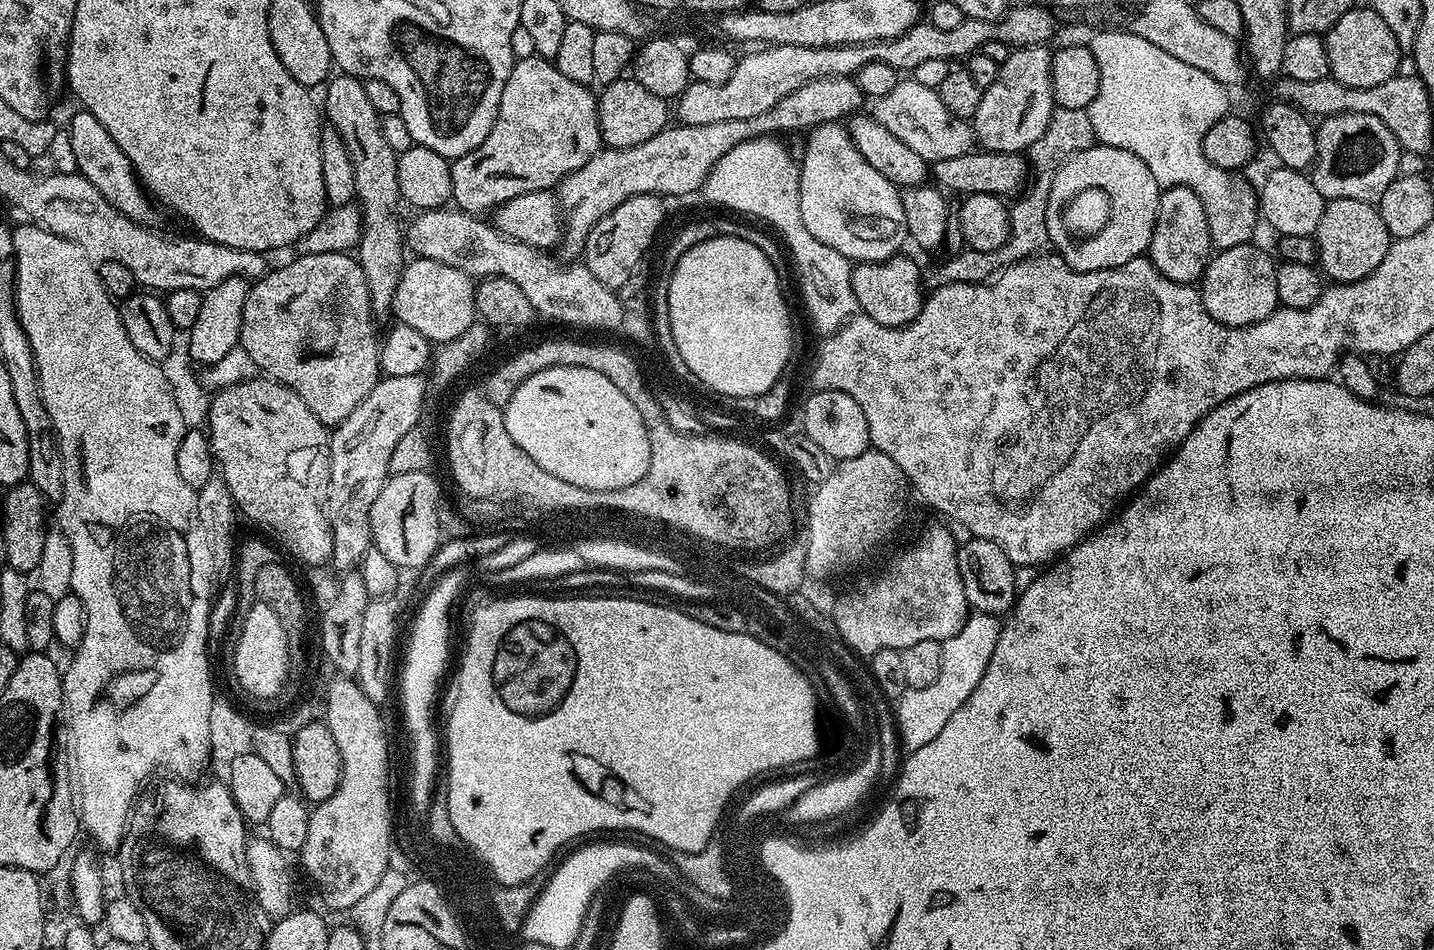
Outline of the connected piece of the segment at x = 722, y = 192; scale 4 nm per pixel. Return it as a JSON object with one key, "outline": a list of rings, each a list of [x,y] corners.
{"outline":[[[761,138],[734,146],[734,150],[730,150],[712,167],[711,174],[704,180],[702,196],[712,204],[757,216],[780,231],[800,275],[800,288],[804,291],[808,316],[820,334],[831,334],[858,312],[856,291],[852,285],[854,264],[838,254],[838,250],[826,246],[826,242],[818,242],[818,238],[806,230],[800,209],[800,170],[797,161],[792,161],[791,154],[776,140],[779,139]]]}

